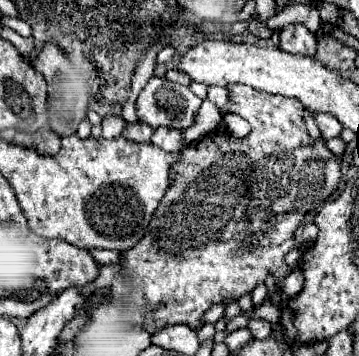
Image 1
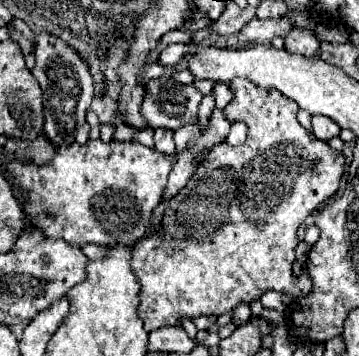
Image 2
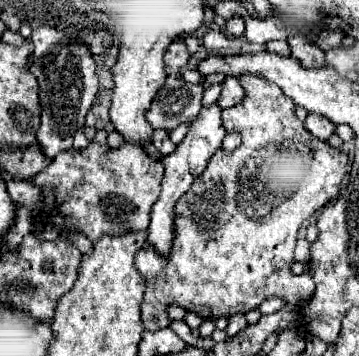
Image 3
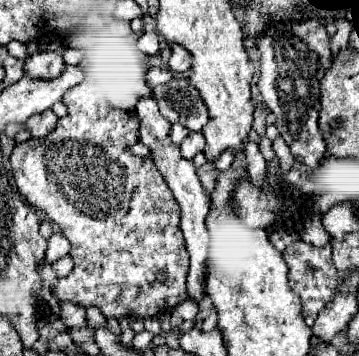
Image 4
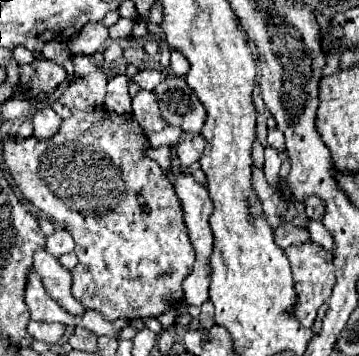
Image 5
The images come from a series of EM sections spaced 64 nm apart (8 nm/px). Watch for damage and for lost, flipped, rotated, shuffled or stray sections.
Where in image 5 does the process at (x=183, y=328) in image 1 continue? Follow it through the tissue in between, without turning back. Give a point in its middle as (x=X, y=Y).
(x=214, y=347)

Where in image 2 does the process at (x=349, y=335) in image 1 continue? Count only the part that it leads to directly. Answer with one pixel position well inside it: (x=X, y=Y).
(x=335, y=348)

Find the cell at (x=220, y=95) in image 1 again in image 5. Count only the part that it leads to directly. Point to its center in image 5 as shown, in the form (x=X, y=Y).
(x=117, y=89)

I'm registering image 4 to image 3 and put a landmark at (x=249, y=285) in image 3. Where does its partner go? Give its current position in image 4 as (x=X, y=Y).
(x=109, y=285)

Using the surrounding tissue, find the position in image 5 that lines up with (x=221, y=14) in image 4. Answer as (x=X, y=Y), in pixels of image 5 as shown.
(x=221, y=14)

